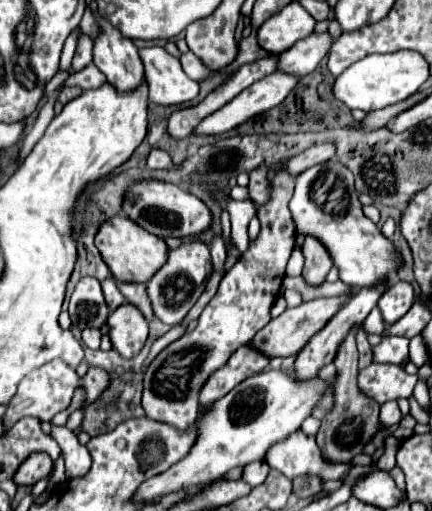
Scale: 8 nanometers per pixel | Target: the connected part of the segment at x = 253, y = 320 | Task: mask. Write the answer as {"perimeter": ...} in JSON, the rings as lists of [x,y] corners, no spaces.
{"perimeter":[[[275,164],[269,168],[269,180],[273,184],[271,200],[257,210],[261,220],[259,238],[251,242],[249,250],[221,278],[219,290],[199,316],[197,328],[169,344],[145,370],[143,408],[151,420],[167,422],[177,430],[189,430],[199,412],[197,396],[205,380],[271,320],[269,310],[279,294],[285,276],[285,264],[295,246],[295,224],[291,210],[287,208],[293,190],[293,178],[281,168],[281,164]]]}

